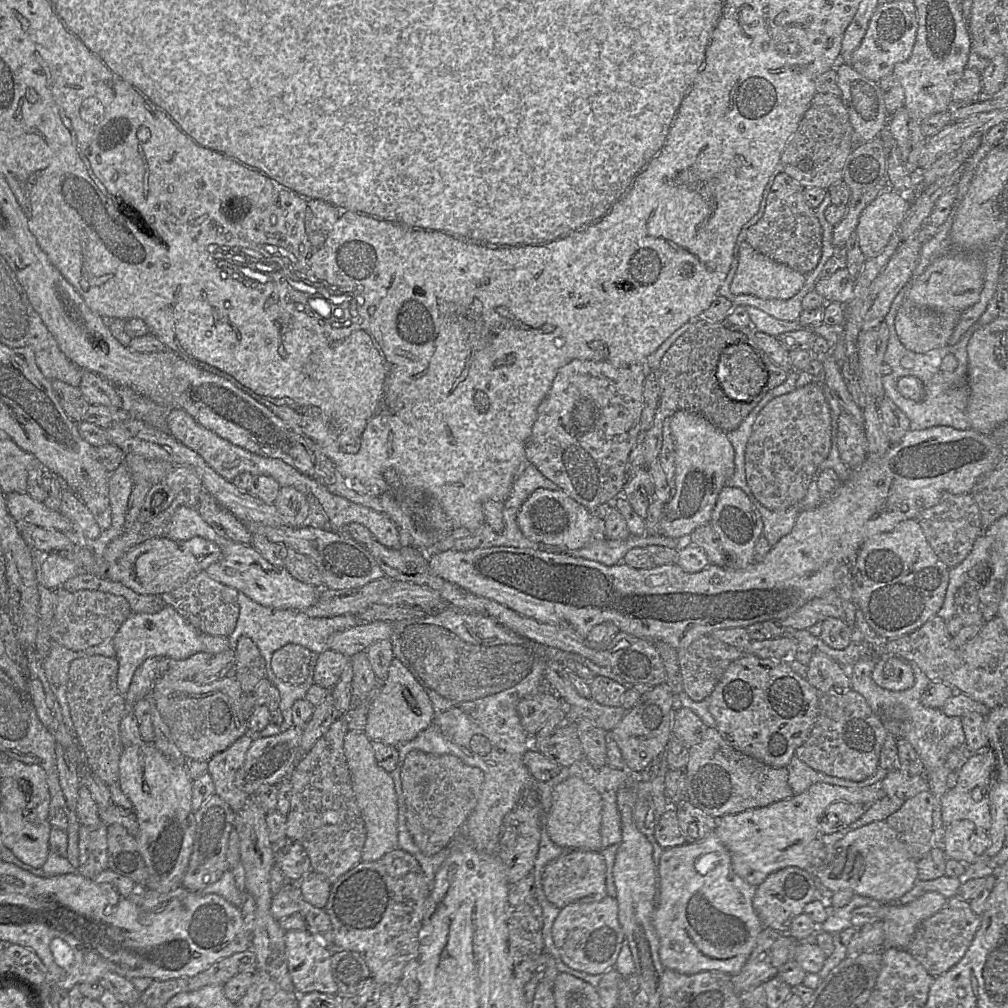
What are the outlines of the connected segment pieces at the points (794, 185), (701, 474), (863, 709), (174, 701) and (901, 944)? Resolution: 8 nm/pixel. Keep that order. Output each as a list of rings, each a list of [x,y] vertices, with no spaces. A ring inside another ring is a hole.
[[[784,172],[778,173],[768,194],[764,213],[748,228],[745,241],[772,260],[807,274],[818,264],[822,254],[822,227],[815,209],[804,198],[804,188]]]
[[[675,411],[670,427],[675,444],[675,492],[664,507],[659,534],[685,542],[695,529],[710,523],[718,495],[734,474],[735,451],[727,433],[698,414]]]
[[[851,688],[842,694],[820,694],[817,717],[806,741],[796,748],[795,757],[828,776],[863,781],[876,772],[887,733],[866,699]]]
[[[224,677],[209,684],[198,684],[193,679],[155,679],[152,697],[161,717],[187,760],[209,761],[215,754],[226,750],[237,739],[248,733],[248,720],[256,705],[255,695],[242,690],[236,678]]]
[[[927,892],[918,899],[905,904],[895,903],[870,903],[856,908],[851,914],[851,926],[861,928],[867,924],[879,922],[883,926],[884,940],[887,946],[898,949],[908,949],[917,927],[940,911],[946,904],[947,899],[938,892]]]

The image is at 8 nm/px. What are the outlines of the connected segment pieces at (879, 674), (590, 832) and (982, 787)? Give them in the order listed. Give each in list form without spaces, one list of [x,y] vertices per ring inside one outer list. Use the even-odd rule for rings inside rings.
[[[898,656],[881,658],[876,663],[871,677],[878,686],[890,691],[903,691],[914,684],[912,666]]]
[[[571,776],[555,786],[550,809],[544,816],[544,829],[558,846],[570,850],[598,851],[601,848],[602,799],[583,779]]]
[[[986,750],[970,756],[960,768],[956,785],[947,789],[940,800],[944,825],[959,820],[969,820],[988,831],[991,827],[989,787],[991,781],[991,755]]]

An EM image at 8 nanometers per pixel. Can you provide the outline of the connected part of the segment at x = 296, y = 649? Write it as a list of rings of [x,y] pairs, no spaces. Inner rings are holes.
[[[298,644],[284,645],[273,653],[271,669],[280,680],[300,685],[309,675],[311,653],[312,651]]]

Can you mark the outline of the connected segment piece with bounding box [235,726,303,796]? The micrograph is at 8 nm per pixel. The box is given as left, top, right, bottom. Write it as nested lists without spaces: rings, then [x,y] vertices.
[[[292,726],[276,735],[255,739],[246,753],[242,767],[236,773],[235,785],[249,796],[254,796],[260,787],[278,785],[284,778],[288,778],[295,767],[302,730]]]

